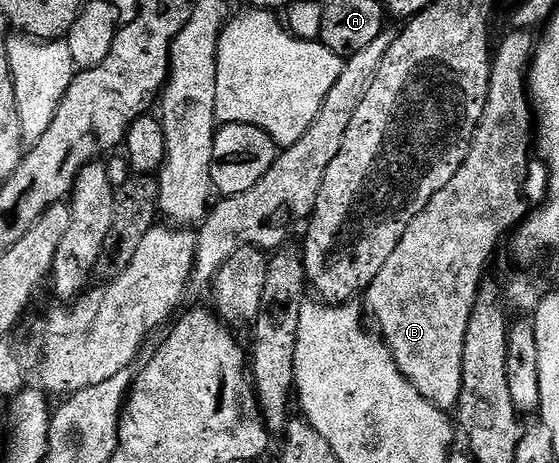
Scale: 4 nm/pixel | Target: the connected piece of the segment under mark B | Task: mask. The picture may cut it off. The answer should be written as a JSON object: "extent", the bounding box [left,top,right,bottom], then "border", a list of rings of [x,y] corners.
{"extent":[363,30,535,410],"border":[[[529,30],[510,33],[492,53],[487,106],[459,174],[455,174],[455,178],[451,178],[451,182],[447,182],[447,186],[427,202],[415,222],[407,226],[407,234],[399,238],[399,246],[395,246],[383,270],[375,274],[363,293],[364,311],[370,321],[373,319],[377,323],[376,331],[392,350],[393,361],[401,373],[411,381],[415,390],[419,390],[419,394],[423,394],[423,398],[442,410],[456,409],[459,402],[463,386],[463,342],[467,338],[467,322],[471,322],[471,310],[483,279],[481,271],[492,258],[501,235],[505,231],[508,233],[523,216],[521,191],[529,176],[529,148],[531,152],[535,144],[535,109],[527,91],[527,73],[533,59],[535,36]]]}

